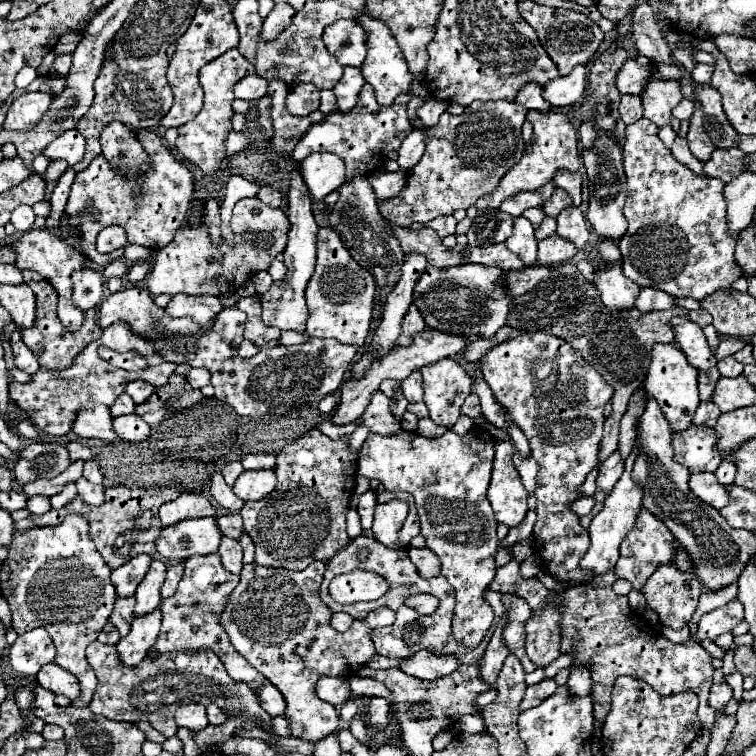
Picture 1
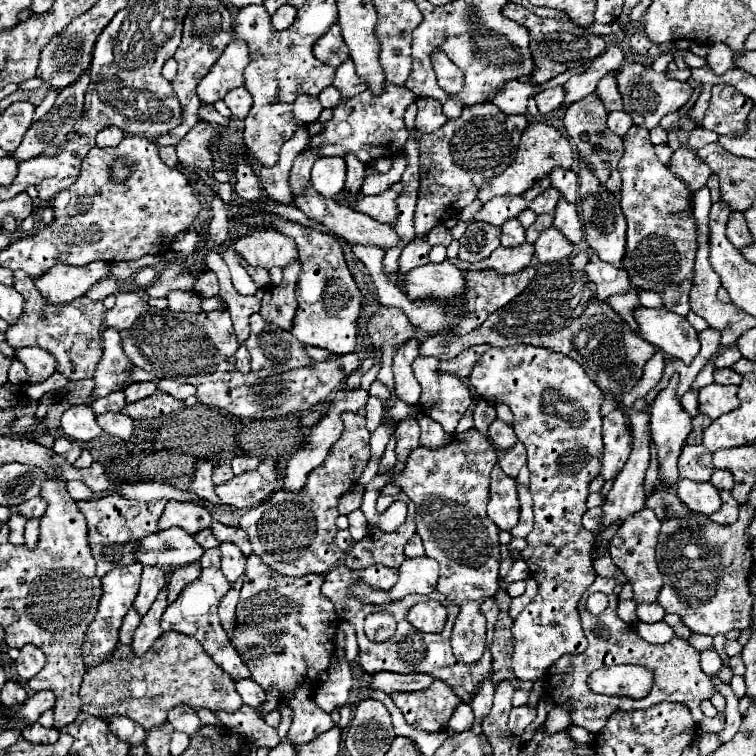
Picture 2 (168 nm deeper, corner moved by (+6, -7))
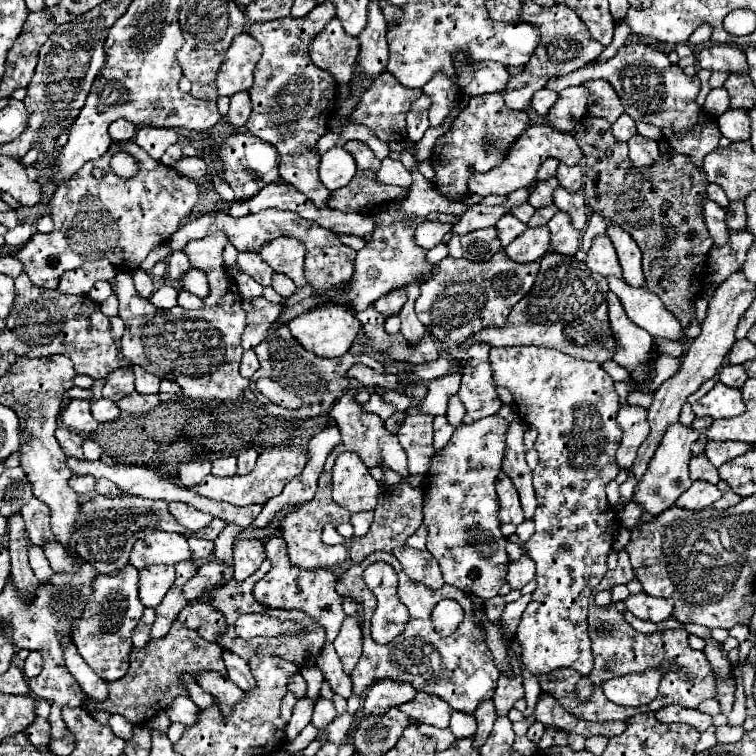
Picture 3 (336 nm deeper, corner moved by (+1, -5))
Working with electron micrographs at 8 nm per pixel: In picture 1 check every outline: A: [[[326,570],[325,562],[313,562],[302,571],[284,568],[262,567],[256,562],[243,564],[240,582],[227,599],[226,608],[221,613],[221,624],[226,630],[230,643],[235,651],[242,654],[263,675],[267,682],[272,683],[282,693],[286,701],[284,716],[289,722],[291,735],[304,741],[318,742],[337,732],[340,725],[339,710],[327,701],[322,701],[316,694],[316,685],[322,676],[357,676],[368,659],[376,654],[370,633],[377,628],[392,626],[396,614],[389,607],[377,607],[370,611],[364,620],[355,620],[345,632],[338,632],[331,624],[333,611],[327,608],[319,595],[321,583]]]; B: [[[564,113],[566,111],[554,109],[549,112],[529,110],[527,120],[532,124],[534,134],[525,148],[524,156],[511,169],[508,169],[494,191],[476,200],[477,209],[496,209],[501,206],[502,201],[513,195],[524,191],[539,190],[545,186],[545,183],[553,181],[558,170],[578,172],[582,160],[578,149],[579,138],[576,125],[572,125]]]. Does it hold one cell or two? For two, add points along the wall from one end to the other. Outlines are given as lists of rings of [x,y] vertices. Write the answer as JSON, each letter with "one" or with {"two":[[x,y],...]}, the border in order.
{"A":"one","B":"one"}

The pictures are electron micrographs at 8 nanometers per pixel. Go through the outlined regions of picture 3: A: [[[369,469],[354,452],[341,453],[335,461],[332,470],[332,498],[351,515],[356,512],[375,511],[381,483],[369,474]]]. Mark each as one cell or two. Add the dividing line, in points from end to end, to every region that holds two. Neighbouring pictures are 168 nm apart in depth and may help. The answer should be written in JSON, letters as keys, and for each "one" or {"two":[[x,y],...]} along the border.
{"A":"one"}

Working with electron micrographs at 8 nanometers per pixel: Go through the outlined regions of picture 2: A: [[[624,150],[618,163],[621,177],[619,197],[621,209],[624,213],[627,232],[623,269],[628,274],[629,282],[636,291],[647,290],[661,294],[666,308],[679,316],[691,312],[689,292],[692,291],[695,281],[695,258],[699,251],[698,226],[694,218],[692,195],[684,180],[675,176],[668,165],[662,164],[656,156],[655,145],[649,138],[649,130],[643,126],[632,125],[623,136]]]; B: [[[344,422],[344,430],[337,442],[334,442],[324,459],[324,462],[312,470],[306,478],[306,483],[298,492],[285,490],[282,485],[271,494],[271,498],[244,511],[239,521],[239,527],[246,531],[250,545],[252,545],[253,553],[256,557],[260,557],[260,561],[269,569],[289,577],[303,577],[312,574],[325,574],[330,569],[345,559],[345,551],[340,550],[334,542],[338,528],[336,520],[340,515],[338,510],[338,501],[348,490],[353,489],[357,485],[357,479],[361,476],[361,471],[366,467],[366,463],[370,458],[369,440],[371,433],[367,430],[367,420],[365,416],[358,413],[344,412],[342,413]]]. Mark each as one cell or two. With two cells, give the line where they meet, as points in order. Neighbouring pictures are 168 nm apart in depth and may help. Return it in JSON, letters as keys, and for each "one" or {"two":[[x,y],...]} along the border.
{"A":{"two":[[692,283],[689,280],[683,280],[679,284],[670,284],[660,293]]},"B":"one"}

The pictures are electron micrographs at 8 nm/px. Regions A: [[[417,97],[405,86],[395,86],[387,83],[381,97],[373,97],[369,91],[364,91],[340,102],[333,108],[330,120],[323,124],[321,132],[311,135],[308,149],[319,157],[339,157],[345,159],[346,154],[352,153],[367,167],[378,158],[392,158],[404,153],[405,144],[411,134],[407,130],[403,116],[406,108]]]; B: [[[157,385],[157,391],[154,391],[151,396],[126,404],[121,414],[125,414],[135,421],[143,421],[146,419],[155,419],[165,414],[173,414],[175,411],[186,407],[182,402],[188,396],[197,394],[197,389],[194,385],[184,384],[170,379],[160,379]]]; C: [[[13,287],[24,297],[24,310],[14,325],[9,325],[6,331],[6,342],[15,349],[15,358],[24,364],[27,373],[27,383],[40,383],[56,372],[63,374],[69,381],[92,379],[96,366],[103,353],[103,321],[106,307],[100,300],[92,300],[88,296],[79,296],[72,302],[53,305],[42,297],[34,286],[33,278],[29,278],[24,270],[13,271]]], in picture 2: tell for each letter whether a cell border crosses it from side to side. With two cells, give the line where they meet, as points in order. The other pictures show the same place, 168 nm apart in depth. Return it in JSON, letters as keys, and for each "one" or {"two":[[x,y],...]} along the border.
{"A":"one","B":{"two":[[157,391],[166,391],[182,400]]},"C":{"two":[[15,350],[25,346],[37,346],[45,349],[55,360],[55,370]]}}

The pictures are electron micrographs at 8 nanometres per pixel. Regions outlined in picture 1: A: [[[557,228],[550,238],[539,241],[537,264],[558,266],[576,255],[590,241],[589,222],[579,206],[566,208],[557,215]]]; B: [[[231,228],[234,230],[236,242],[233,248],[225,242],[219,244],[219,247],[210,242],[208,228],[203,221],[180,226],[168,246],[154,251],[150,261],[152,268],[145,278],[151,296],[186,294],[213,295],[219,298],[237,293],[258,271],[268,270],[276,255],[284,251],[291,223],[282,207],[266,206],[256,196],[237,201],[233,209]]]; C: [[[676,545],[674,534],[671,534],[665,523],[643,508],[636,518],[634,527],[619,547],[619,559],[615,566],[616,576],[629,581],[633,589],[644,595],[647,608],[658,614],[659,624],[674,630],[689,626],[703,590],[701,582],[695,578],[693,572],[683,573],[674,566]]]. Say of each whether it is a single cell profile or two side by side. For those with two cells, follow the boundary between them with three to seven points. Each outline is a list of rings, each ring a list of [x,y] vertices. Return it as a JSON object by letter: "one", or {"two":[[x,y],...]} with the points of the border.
{"A":{"two":[[555,234],[567,238],[578,249]]},"B":"one","C":{"two":[[672,564],[661,564],[645,581],[640,590]]}}

